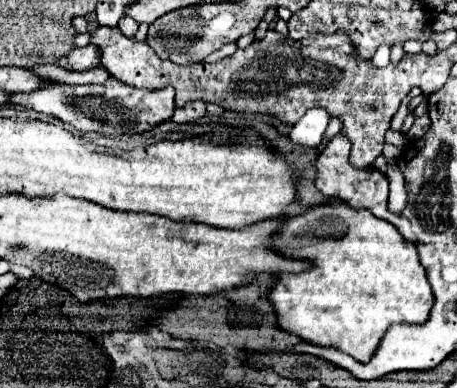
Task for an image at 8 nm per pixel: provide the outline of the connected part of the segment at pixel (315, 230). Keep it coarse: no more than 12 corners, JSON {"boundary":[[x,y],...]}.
{"boundary":[[346,204],[286,218],[310,262],[268,292],[276,324],[358,362],[434,304],[418,252]]}

